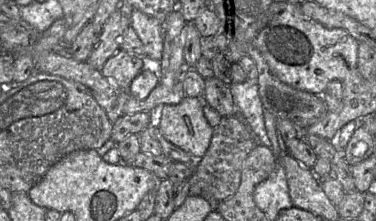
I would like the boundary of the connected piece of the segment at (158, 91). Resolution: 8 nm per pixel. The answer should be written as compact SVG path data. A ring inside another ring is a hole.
M162 78L144 100L130 97L123 107L123 114L151 112L159 105L178 104L184 97L181 81L174 81L173 78Z

